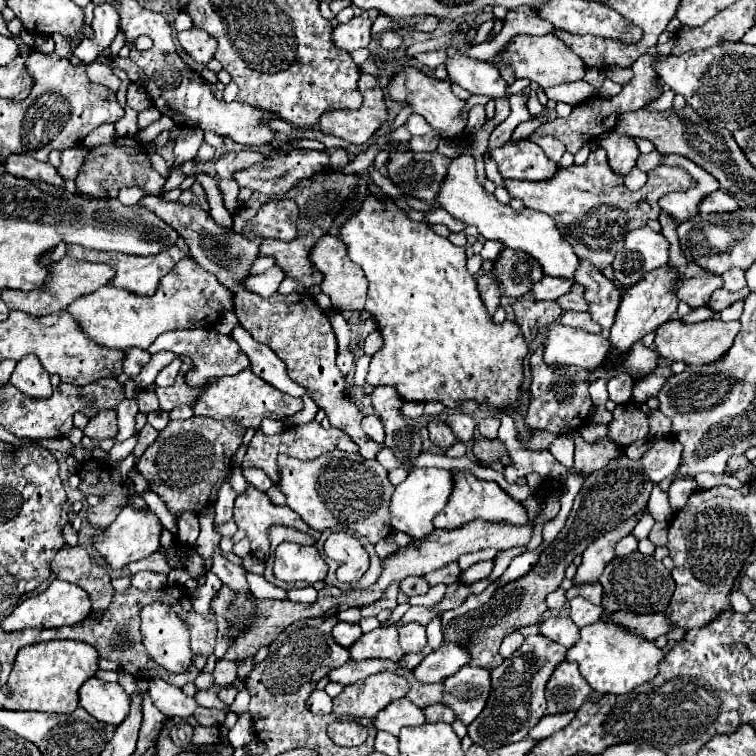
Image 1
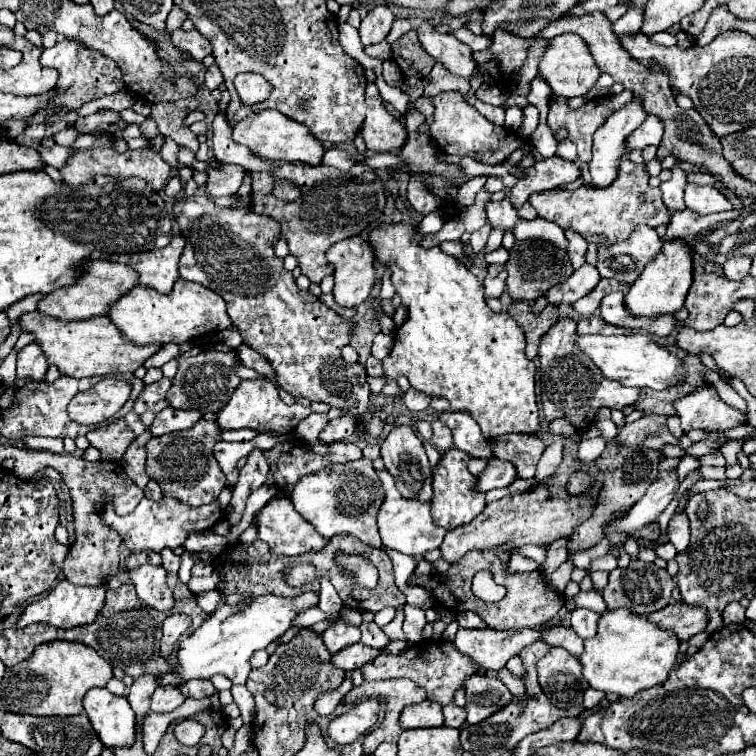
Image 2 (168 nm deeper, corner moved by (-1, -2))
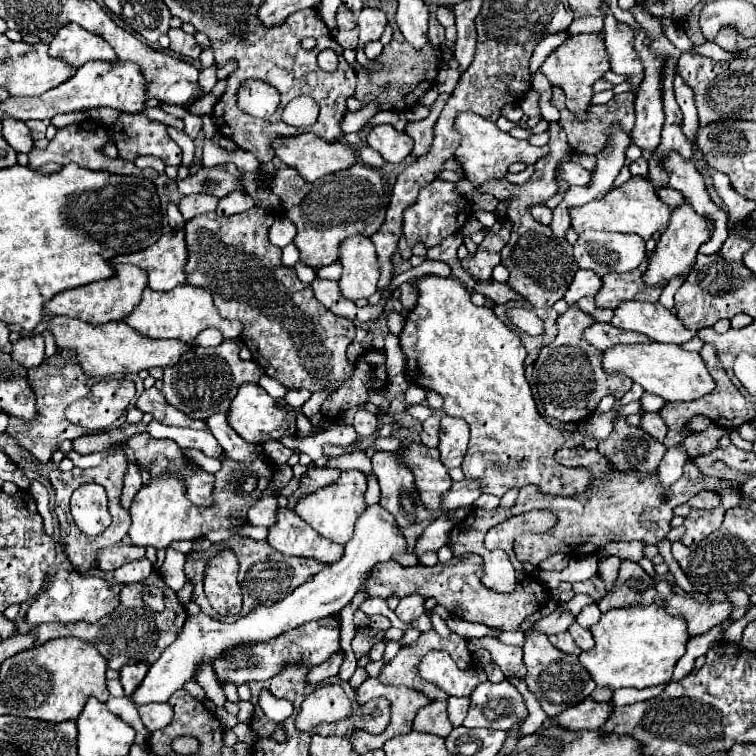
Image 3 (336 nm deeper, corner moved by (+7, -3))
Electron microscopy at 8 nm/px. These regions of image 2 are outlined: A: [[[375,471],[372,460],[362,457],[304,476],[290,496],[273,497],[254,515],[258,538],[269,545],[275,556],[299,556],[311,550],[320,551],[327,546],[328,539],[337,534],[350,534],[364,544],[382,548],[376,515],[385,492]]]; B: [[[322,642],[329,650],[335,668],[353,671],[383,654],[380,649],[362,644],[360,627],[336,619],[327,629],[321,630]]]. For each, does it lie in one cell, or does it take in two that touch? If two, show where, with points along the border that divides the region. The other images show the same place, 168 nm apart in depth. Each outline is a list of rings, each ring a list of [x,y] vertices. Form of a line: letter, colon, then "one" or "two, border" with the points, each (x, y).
A: two, border (289, 496), (292, 505), (323, 536), (328, 538)
B: two, border (360, 641), (346, 645), (331, 654)

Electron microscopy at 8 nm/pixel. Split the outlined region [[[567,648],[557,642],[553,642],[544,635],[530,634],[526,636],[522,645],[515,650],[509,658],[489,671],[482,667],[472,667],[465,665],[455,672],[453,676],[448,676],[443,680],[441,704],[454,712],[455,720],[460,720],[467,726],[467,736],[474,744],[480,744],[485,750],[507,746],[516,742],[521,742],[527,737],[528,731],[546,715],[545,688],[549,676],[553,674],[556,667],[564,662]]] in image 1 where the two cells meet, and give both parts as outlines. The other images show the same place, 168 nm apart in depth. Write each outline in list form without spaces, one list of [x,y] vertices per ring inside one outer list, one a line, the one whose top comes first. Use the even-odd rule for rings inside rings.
[[[526,636],[518,650],[490,671],[491,690],[484,710],[467,727],[467,736],[472,742],[490,751],[524,740],[528,731],[546,715],[546,683],[556,667],[564,662],[566,652],[565,646],[553,642],[547,636]]]
[[[465,665],[443,680],[441,704],[454,712],[455,720],[468,727],[484,710],[490,690],[490,671]]]

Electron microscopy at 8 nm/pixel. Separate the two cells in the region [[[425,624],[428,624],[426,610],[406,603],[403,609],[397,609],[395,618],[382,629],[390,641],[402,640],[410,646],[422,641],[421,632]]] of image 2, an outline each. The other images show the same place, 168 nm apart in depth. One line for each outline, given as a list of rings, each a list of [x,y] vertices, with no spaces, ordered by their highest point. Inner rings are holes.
[[[406,603],[402,609],[404,612],[403,631],[408,638],[408,645],[417,645],[422,641],[421,632],[425,624],[428,624],[426,619],[426,610],[419,606],[411,606]]]
[[[397,609],[396,616],[387,623],[386,626],[383,626],[384,633],[389,636],[390,641],[402,640],[403,642],[408,642],[407,635],[403,631],[403,621],[404,621],[404,612],[402,609]]]

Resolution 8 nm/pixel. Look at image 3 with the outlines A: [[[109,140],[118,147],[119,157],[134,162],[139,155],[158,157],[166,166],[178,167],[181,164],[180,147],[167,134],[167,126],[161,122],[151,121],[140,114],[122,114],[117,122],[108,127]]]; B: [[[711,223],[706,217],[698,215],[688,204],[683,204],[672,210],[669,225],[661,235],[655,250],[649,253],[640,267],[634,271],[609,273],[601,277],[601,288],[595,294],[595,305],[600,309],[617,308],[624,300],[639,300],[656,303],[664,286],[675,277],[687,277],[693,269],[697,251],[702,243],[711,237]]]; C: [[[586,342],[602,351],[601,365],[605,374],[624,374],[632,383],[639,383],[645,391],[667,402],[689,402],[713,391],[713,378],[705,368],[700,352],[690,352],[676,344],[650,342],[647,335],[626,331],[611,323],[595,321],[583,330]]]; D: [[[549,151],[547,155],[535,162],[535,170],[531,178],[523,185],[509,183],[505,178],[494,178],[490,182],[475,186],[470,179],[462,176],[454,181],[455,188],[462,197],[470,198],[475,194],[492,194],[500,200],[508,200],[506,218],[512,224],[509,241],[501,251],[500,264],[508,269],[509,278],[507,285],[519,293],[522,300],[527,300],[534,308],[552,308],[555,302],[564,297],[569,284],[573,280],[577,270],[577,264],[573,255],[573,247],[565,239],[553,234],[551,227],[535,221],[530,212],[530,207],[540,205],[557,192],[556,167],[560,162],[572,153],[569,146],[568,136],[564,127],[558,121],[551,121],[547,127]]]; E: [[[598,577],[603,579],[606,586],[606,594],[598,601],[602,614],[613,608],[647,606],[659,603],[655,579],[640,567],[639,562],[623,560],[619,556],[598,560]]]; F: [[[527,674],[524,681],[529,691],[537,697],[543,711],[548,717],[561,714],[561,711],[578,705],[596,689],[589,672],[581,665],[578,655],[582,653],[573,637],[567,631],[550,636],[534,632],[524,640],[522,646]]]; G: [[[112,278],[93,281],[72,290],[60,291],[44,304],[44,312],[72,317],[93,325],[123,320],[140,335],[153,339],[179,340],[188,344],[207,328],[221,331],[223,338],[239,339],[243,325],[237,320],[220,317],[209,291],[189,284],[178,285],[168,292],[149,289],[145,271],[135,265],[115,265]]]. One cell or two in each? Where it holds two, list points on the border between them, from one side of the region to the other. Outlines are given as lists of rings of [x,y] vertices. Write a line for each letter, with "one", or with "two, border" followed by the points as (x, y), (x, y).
A: one
B: two, border (647, 257), (647, 263), (641, 276), (643, 283), (645, 285), (662, 285)
C: two, border (650, 342), (615, 343), (602, 352)
D: one
E: two, border (624, 560), (618, 568), (612, 586), (606, 592)
F: two, border (548, 636), (548, 640), (554, 646), (577, 656)
G: two, border (147, 285), (141, 293), (139, 302), (123, 319)

